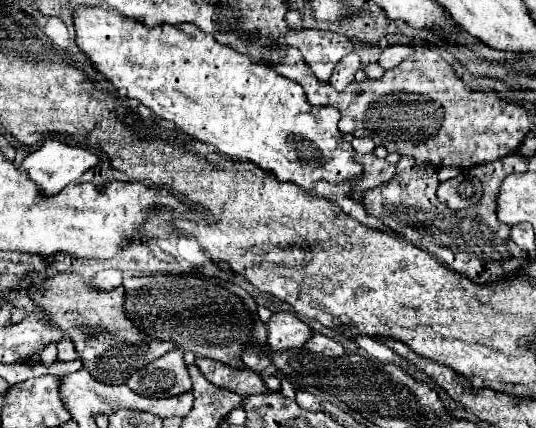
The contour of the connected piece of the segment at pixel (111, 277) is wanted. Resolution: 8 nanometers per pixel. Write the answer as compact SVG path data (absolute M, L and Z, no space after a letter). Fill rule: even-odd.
M117 269L101 271L101 273L95 275L93 283L95 283L95 287L99 291L111 291L111 289L115 289L115 287L121 285L121 271L117 271Z

